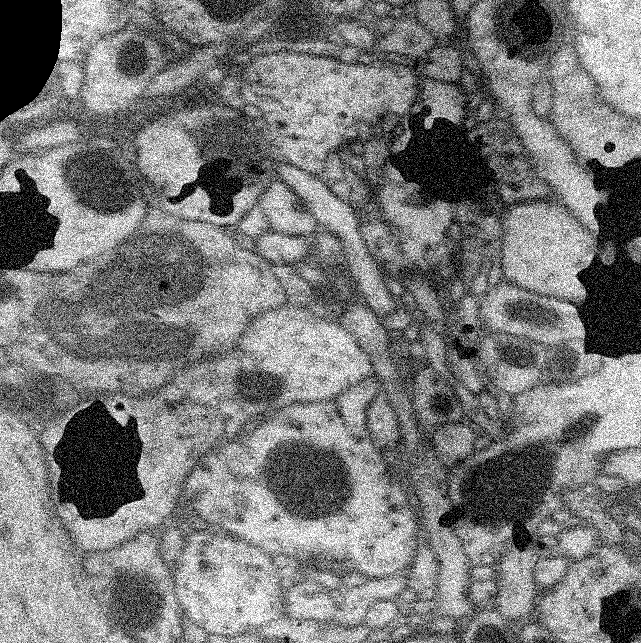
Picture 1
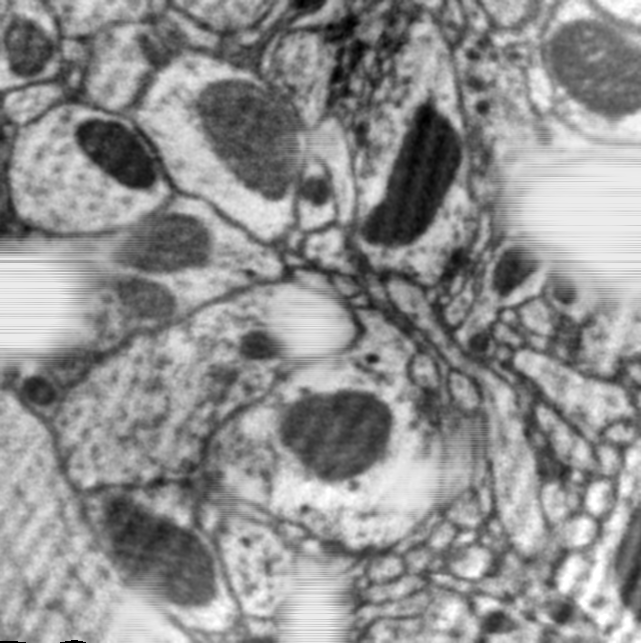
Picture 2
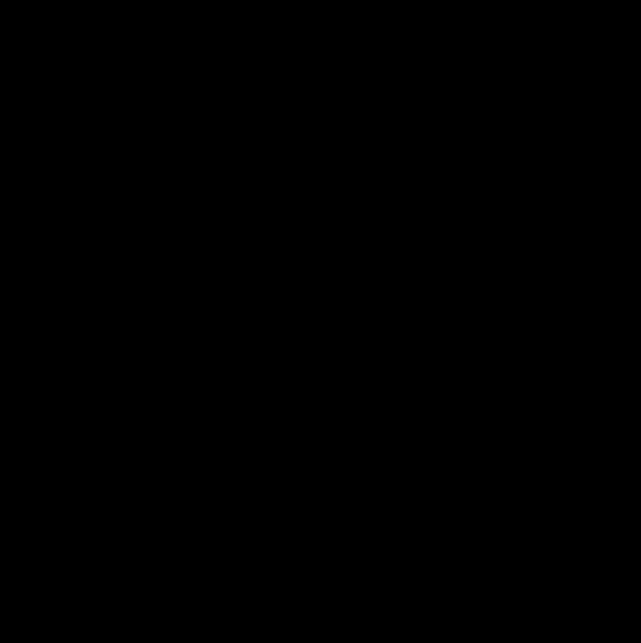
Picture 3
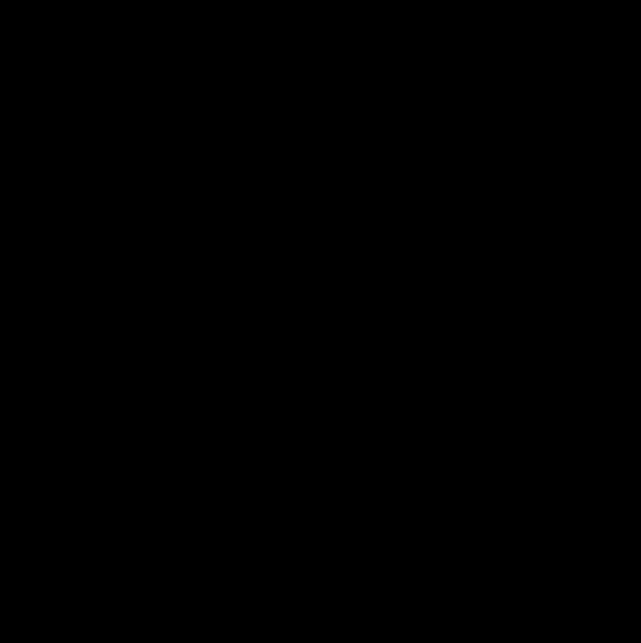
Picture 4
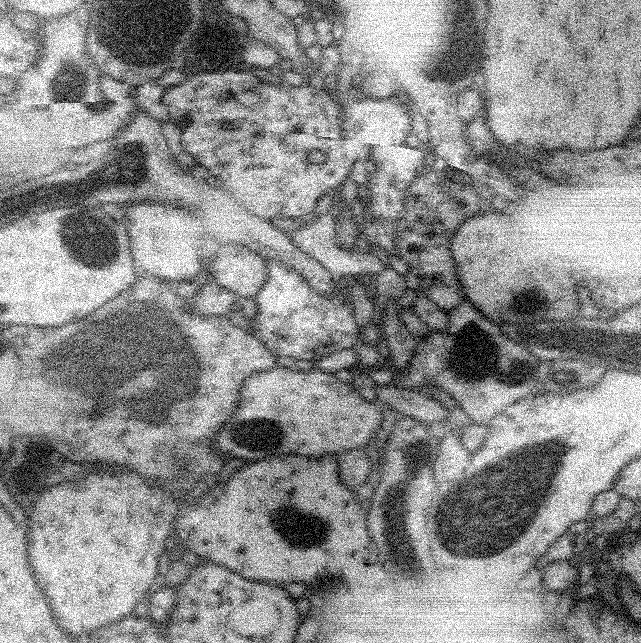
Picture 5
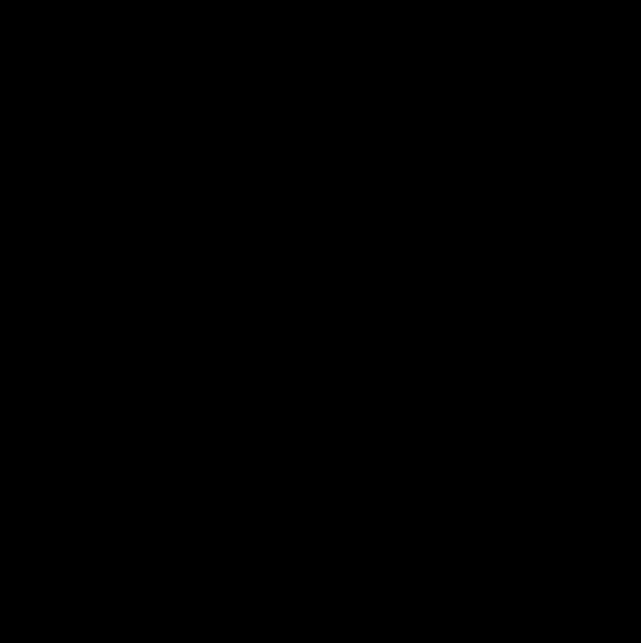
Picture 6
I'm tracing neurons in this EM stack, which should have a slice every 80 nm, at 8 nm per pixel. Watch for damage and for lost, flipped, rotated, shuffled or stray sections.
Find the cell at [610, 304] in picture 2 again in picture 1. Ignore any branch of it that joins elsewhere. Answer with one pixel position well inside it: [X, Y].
[557, 436]

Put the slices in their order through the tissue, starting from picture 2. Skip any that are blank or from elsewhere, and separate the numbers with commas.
2, 1, 5

